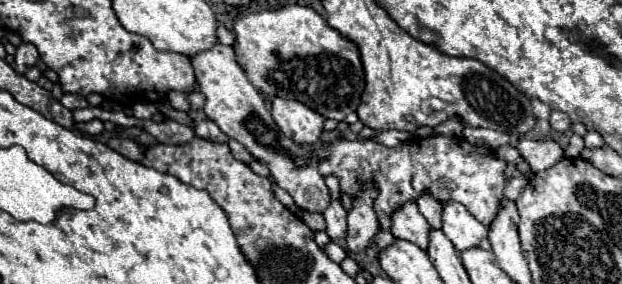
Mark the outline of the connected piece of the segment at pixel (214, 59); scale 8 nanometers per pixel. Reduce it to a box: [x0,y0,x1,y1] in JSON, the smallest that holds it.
[190,44,330,212]

